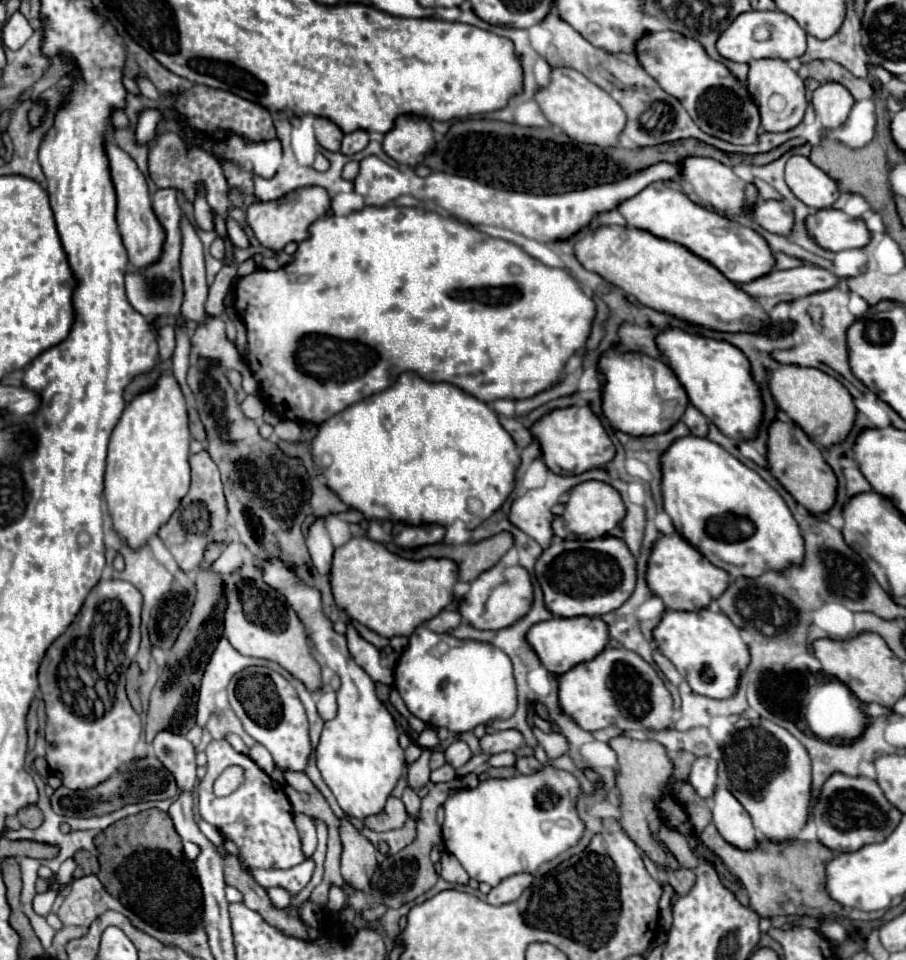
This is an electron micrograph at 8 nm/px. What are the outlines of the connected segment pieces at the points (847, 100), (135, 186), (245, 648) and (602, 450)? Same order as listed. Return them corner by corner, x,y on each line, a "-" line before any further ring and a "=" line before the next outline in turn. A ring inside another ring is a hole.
822,83
812,93
814,113
826,131
838,129
846,121
852,105
854,105
852,95
840,83
=
110,139
104,143
106,155
110,161
110,177
116,189
116,221
118,221
118,231
122,237
122,243
128,251
128,259
134,267
144,267
144,263
152,263
156,255
160,255
160,243
164,241
164,229
160,227
154,211
152,211
152,201
148,193
148,185
144,175
138,171
136,163
=
246,563
238,571
222,577
222,591
226,599
224,611
224,635
240,651
242,655
262,657
280,663
286,671
290,671
296,679
300,679
310,691
320,689
322,673
320,663
310,653
310,645
306,649
306,629
298,619
296,611
290,607
286,597
270,587
264,581
262,567
=
588,405
554,409
540,417
530,427
530,433
538,439
548,469
558,475
580,475
592,467
606,465
614,457
614,445

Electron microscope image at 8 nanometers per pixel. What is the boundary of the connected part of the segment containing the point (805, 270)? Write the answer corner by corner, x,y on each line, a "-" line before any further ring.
802,265
788,271
770,271
750,283
740,285
744,293
752,299
796,299
812,295
816,291
826,291
842,283
842,277
836,277
832,271
818,265

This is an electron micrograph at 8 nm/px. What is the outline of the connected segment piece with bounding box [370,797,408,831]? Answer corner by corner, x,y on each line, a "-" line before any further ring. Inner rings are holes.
390,797
386,801
384,813
388,815
388,821
372,821
370,827
374,831
388,831
388,829
400,829
400,827
404,827
408,813
406,813
406,807
404,807
404,803
400,799

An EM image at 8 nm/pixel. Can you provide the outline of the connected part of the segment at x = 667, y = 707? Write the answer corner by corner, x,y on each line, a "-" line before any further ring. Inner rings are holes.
606,647
592,661
578,663
558,677
558,705
584,731
618,727
622,731
668,729
672,725
672,697
658,673
634,651

